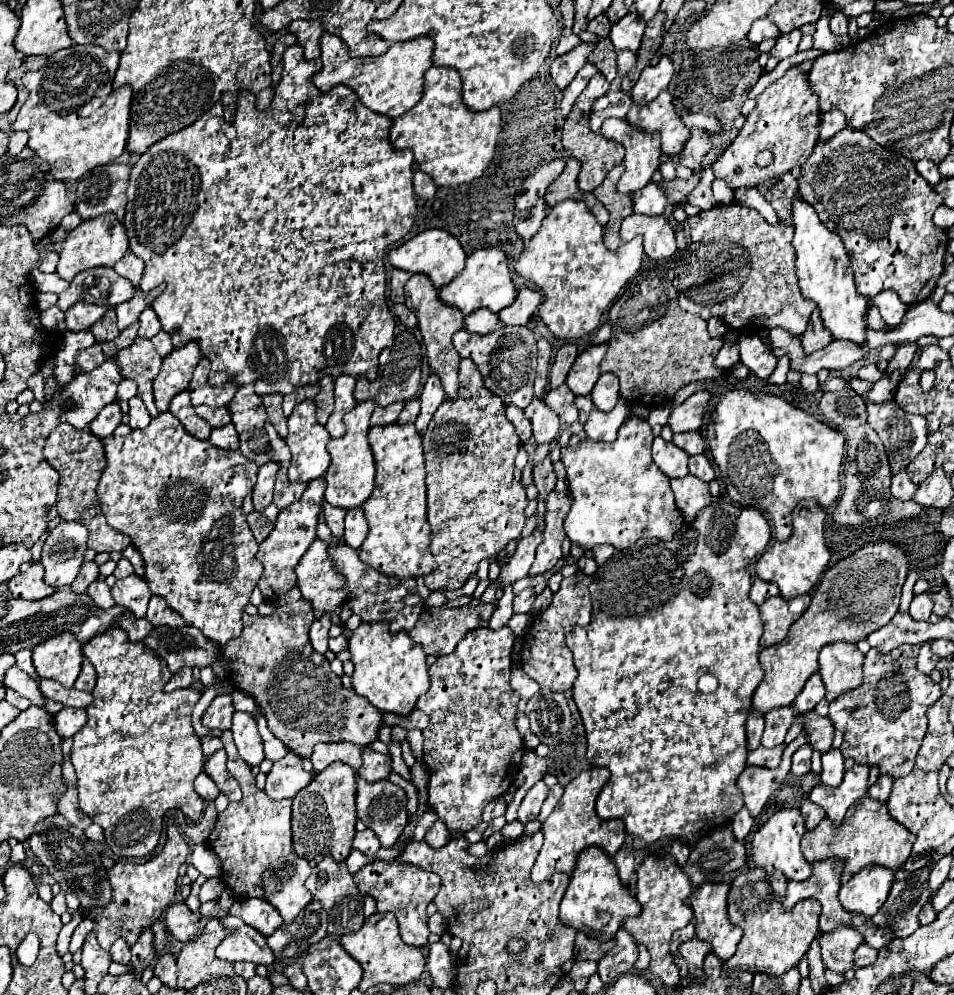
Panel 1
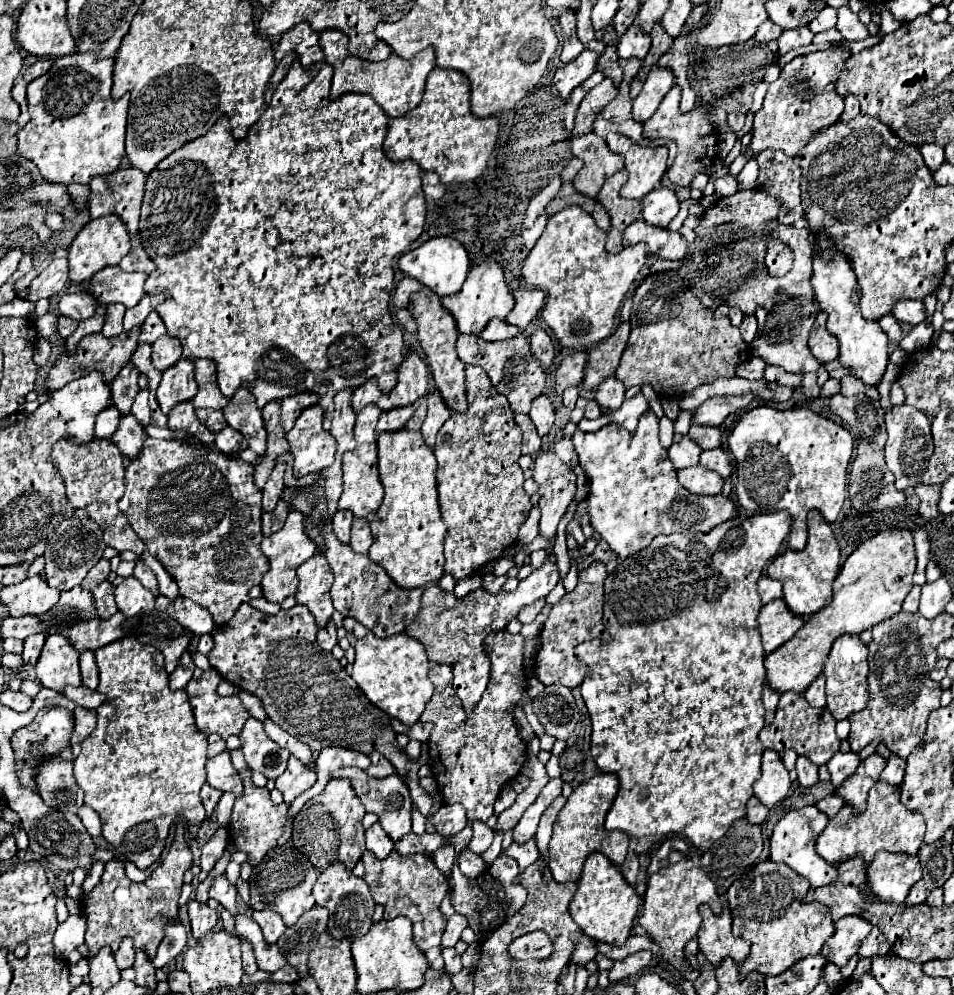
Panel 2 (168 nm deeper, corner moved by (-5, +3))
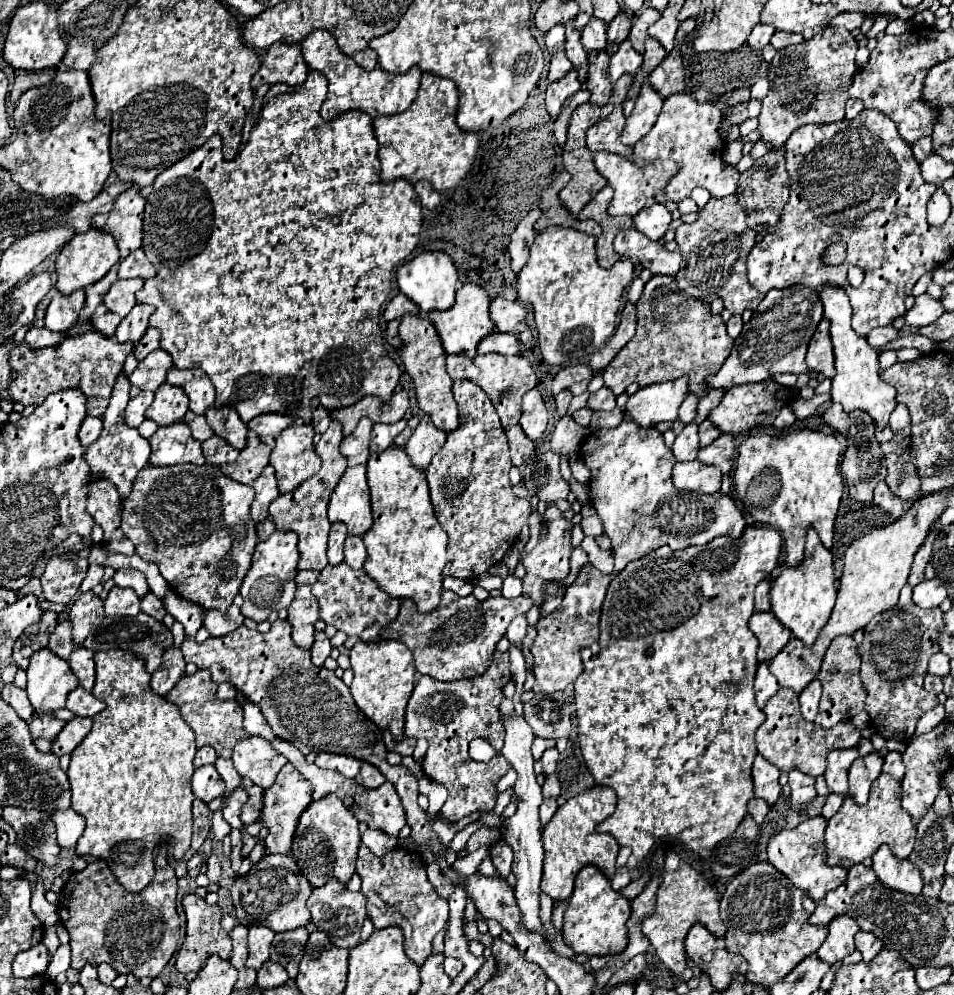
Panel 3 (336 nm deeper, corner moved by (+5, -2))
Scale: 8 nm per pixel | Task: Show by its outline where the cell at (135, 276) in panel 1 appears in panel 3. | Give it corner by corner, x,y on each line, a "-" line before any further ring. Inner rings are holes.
137,250
135,254
127,256
121,266
119,266
119,278
153,278
157,274
157,270
153,268
153,264
147,260
143,250

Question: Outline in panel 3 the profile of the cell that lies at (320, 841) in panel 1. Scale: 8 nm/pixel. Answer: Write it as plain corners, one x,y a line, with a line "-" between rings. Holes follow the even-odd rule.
333,794
313,802
303,812
303,818
299,818
299,826
295,832
291,858
295,858
299,870
303,870
303,876
311,882
313,888
325,886
329,878
337,878
343,884
351,880
351,876
355,874
357,848
361,842
357,824
359,822
353,818
351,810
347,810
343,802
339,802
339,798
335,798

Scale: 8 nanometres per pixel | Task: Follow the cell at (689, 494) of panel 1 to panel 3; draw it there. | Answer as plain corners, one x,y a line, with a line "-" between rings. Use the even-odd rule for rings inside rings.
699,460
677,462
673,468
673,484
679,490
695,490
703,494
719,492
721,488
721,472
717,466
703,464

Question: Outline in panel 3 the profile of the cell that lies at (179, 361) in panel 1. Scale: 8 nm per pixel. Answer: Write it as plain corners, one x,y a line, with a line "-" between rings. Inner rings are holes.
159,386
155,392
153,404
147,408
145,418
155,420
159,426
171,426
183,420
185,412
189,410
187,394
175,386

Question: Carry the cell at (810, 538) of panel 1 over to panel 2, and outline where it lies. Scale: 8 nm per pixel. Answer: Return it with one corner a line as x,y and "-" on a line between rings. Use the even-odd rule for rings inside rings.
809,519
809,537
803,551
787,549
781,555
777,555
771,565
767,567
767,575
783,583
783,599
787,607
795,615
813,615
817,609
829,605
831,601
831,585
833,579
839,573
839,547
835,541
835,535
831,531
831,525
827,521

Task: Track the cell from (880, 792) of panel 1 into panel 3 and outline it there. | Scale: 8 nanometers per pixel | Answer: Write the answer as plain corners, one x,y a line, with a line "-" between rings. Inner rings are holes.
889,752
885,756
885,764
883,764
883,772
885,774
891,774
893,778
901,780
905,776
905,766
903,766
903,760
901,760
901,752

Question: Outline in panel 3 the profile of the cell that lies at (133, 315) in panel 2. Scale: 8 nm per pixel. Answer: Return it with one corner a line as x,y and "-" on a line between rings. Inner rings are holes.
137,304
117,326
115,330
115,340
117,342
133,342
137,344
139,338
143,338
143,334
149,328
149,316
153,314
153,306
147,304

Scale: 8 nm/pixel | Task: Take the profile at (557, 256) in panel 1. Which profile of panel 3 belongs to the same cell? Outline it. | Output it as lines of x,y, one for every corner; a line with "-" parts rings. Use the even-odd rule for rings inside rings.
551,226
539,234
531,246
529,262
517,276
517,292
523,302
533,306
535,326
537,326
537,342
541,348
541,356
551,366
575,366
589,364
589,356
595,354
605,342
613,336
617,328
617,314
623,304
623,294
633,280
633,262
619,260
613,268
605,270
597,262
596,240
594,236
579,234
577,230

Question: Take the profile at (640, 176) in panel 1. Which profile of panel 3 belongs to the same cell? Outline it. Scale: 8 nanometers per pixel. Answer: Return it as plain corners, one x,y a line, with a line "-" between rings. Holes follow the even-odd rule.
595,152
593,154
593,162
597,172
607,178
609,186
615,190
615,196
609,204
609,214
611,216
635,216
639,210
643,210
647,206
647,202
651,202
651,198
655,198
665,186
667,182
679,172
679,166
673,160
659,160
653,162
651,166
647,166
647,170
639,170
631,160
617,156
617,154
603,154
603,152

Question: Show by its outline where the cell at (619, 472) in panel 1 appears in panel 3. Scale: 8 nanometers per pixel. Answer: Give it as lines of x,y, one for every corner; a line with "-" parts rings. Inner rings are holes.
625,418
617,428
601,428
591,432
591,436
581,446
581,458
591,468
591,484
589,494
591,502
601,516
605,534
611,538
611,548
615,552
615,570
619,574
629,562
647,556
651,550
669,546
673,550
683,550
687,546
703,546
709,544
715,536
733,536
741,538
747,522
737,502
731,496
721,492
703,494
677,490
671,482
671,470
675,466
673,452
665,446
663,434
655,428
641,428
631,418

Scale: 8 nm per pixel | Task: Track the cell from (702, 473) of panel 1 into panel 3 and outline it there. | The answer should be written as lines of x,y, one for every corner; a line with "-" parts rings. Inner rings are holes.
723,434
713,444
701,448
697,460
707,462
707,464
713,464
721,472
727,474
731,470
731,466
735,464
735,458
737,458
737,446
735,446
733,440
735,440
733,434

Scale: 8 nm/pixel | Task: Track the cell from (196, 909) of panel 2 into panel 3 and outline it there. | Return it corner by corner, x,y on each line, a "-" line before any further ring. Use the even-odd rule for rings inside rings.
187,894
183,900
183,910
187,916
187,934
185,934
185,942
179,946
179,950
175,952
175,970
185,974
185,972
199,972
207,958
211,958
213,954
221,956
223,960
229,960
233,954
233,946
231,946
231,938
229,934
223,930
221,926
221,918
223,918
223,910
219,904
207,904
205,898
199,898
197,894

